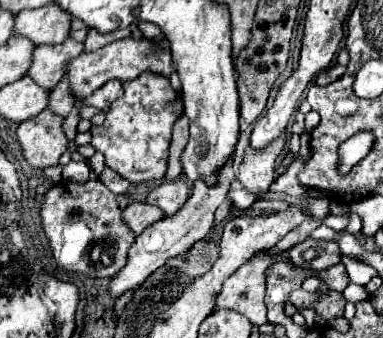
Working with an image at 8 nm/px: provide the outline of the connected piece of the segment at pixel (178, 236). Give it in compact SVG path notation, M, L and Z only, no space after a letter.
M228 163L228 167L224 167L224 171L220 171L220 187L214 187L212 191L208 191L208 187L204 187L204 183L196 181L194 189L192 189L192 195L188 197L188 201L184 203L184 207L176 215L160 219L158 223L148 227L144 233L140 233L140 237L136 237L136 243L130 247L128 263L118 271L118 275L110 283L110 295L112 297L122 297L128 289L140 285L148 275L152 275L168 259L186 253L194 243L202 241L212 227L214 211L224 201L232 179L234 179L234 165Z

